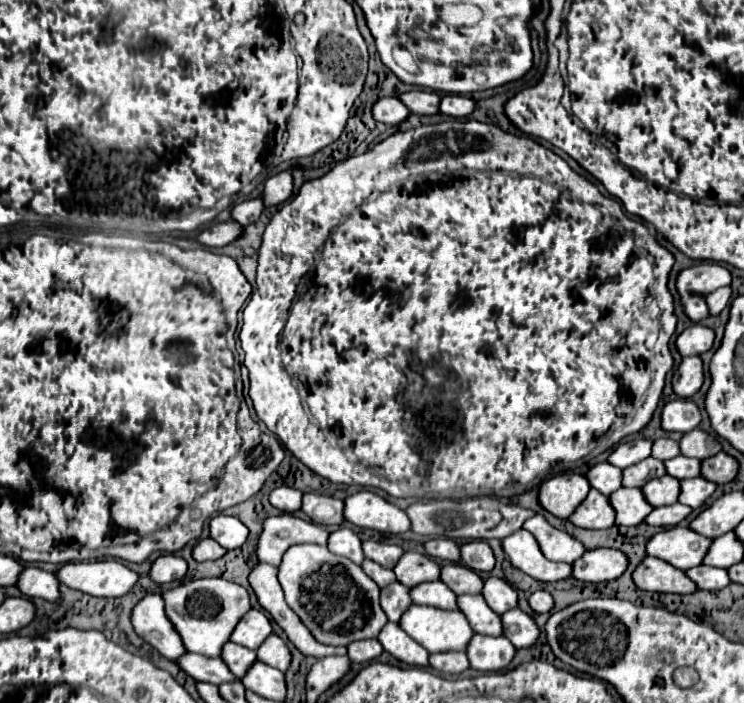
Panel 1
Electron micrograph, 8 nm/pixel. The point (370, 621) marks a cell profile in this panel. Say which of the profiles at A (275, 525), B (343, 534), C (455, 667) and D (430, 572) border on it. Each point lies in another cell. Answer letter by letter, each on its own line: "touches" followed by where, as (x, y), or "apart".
A: touches (299, 544)
B: touches (343, 556)
C: apart
D: apart

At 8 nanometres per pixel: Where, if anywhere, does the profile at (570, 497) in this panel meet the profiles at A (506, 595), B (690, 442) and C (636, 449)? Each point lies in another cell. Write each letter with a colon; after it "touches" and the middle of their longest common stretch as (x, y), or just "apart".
A: apart
B: apart
C: apart

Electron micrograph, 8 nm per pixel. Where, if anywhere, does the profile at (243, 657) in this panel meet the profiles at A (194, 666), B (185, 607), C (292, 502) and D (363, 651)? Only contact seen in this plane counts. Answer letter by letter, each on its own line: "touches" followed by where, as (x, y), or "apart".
A: touches (229, 668)
B: touches (223, 648)
C: apart
D: apart

